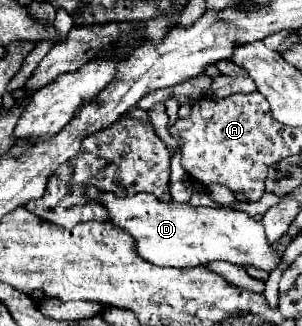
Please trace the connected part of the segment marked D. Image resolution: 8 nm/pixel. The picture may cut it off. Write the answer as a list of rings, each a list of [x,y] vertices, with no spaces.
[[[87,190],[89,198],[99,200],[111,214],[111,224],[127,230],[137,244],[137,252],[151,264],[171,268],[195,268],[215,260],[237,264],[239,268],[255,266],[265,272],[273,272],[283,254],[279,254],[265,236],[261,222],[245,212],[229,208],[195,208],[191,204],[161,202],[153,194],[135,194],[129,198],[117,198],[115,194],[101,194],[99,190]]]

